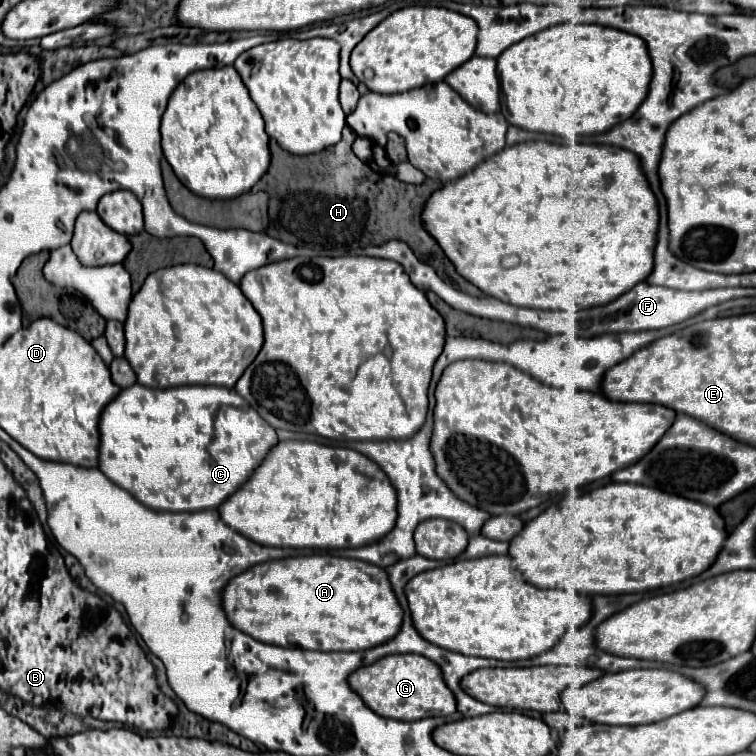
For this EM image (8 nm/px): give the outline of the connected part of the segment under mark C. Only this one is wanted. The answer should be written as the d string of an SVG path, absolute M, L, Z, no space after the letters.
M140 383L132 385L130 389L122 389L120 395L110 401L102 415L100 415L100 471L118 487L126 489L130 495L134 495L140 503L154 511L200 511L200 509L210 509L222 505L230 495L234 495L254 473L254 469L260 467L260 463L266 459L270 449L278 443L276 429L268 425L248 403L242 399L236 389L228 387L172 387L172 389L152 389L144 387Z

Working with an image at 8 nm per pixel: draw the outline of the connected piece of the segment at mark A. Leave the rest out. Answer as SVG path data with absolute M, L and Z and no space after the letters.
M336 555L254 565L226 585L222 601L230 623L256 641L314 651L362 651L382 645L400 633L404 619L404 609L382 567Z

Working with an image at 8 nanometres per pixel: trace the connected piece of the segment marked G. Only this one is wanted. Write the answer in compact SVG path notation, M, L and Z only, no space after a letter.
M388 655L378 659L372 665L356 669L350 675L350 687L374 713L390 719L416 721L456 713L456 697L446 687L440 667L434 661L426 661L422 655Z

